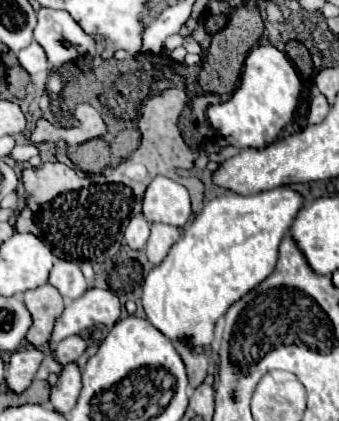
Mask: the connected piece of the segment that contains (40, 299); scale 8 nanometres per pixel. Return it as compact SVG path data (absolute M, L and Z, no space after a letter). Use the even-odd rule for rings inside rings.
M45 283L37 289L25 291L23 301L33 317L33 325L27 333L27 341L37 349L45 349L57 317L61 317L65 309L65 299L53 285Z

